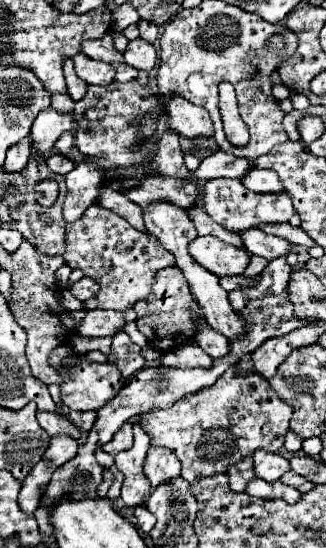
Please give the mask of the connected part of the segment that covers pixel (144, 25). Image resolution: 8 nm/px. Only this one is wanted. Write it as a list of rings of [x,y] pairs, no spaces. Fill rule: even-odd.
[[[140,20],[138,30],[140,30],[140,38],[144,38],[150,44],[156,42],[156,38],[158,38],[158,26],[156,24],[152,24],[148,20]]]

